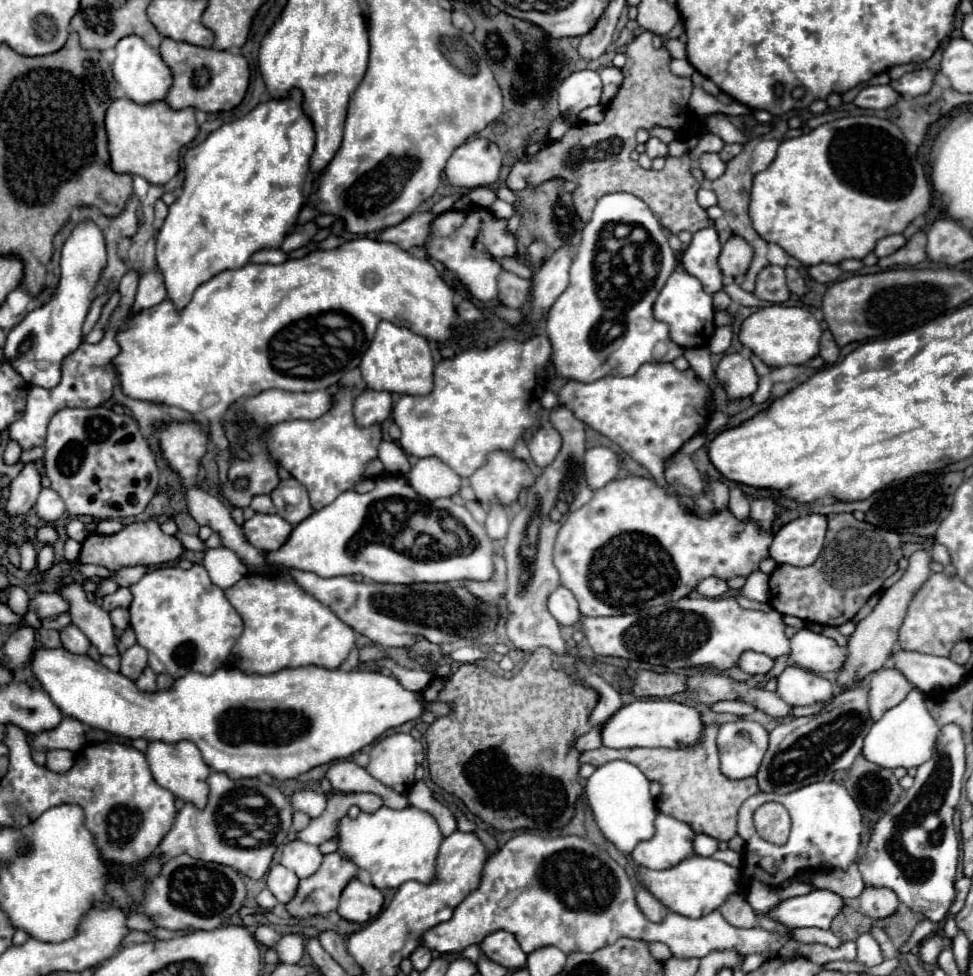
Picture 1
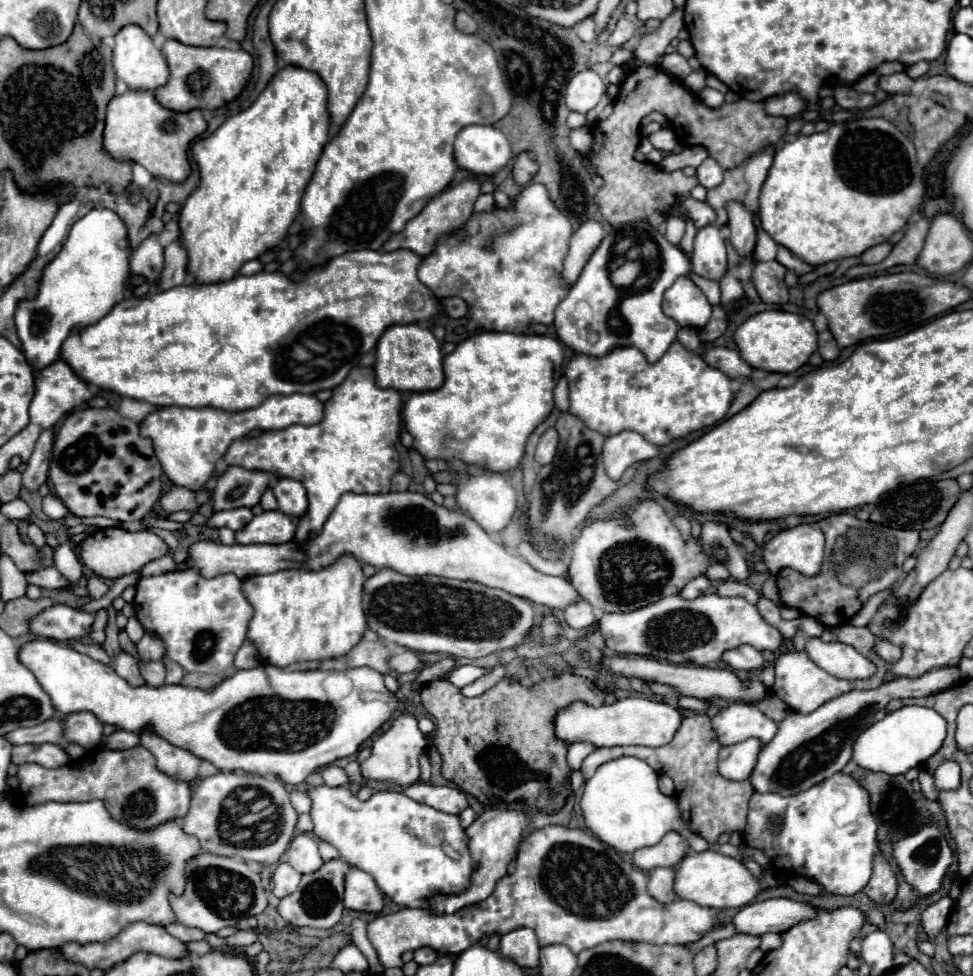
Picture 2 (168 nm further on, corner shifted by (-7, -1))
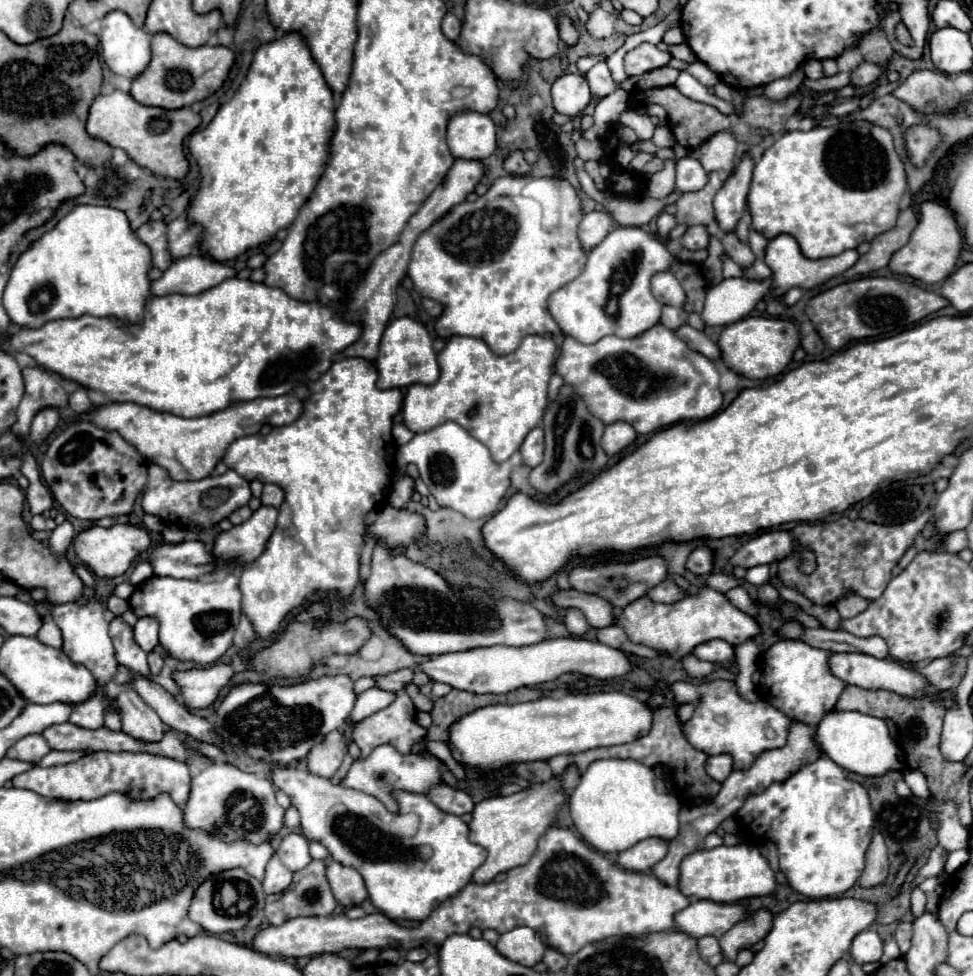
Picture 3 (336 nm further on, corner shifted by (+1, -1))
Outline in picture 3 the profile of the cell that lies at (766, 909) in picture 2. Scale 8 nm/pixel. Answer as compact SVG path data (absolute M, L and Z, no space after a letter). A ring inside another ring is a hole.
M696 900L684 910L674 914L674 930L688 934L690 938L702 936L716 936L720 938L740 916L748 912L744 906L738 904L718 904L710 900Z

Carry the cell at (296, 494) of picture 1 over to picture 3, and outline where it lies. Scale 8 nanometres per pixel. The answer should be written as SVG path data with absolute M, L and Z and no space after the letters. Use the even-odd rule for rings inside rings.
M264 484L264 490L262 490L260 500L262 500L264 506L280 508L280 504L284 502L284 492L282 492L282 488L276 486L276 484Z

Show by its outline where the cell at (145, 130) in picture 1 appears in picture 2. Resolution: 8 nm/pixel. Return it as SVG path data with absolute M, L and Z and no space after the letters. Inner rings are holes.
M130 90L122 96L114 96L108 104L106 114L106 130L104 130L104 148L106 152L116 160L130 160L140 166L144 166L154 178L166 178L170 182L182 182L190 174L190 162L188 162L188 146L190 142L206 132L206 120L200 110L192 112L172 112L164 108L152 92L136 92Z

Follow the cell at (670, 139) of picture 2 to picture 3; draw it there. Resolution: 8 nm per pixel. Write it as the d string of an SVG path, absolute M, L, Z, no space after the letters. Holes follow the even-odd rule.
M634 110L624 112L624 114L620 116L620 122L622 122L624 126L630 126L640 140L650 140L652 134L654 134L654 128L656 128L654 122L652 122L652 118L650 118L648 114L638 114L638 112L634 112Z

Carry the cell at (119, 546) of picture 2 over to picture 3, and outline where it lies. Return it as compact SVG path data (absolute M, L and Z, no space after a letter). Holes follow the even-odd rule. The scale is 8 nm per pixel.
M112 524L110 528L92 526L92 528L82 530L74 538L74 550L76 550L76 556L80 558L80 562L84 566L88 566L96 576L102 576L102 578L122 576L128 570L128 566L138 558L138 554L148 548L150 548L148 532L144 528L136 528L132 524Z

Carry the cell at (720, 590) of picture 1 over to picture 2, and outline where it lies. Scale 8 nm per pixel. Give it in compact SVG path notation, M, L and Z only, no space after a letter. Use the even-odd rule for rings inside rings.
M698 576L698 578L694 578L692 582L688 582L688 584L686 584L686 588L680 592L680 596L684 596L684 598L692 600L692 598L702 596L710 586L712 586L712 582L710 582L706 576Z

